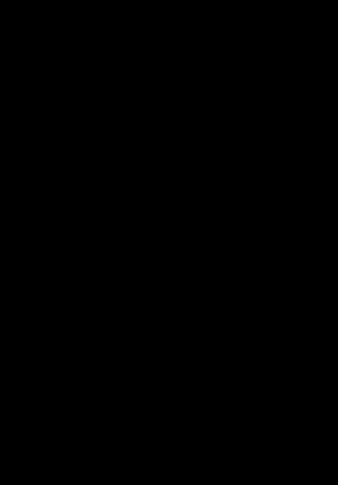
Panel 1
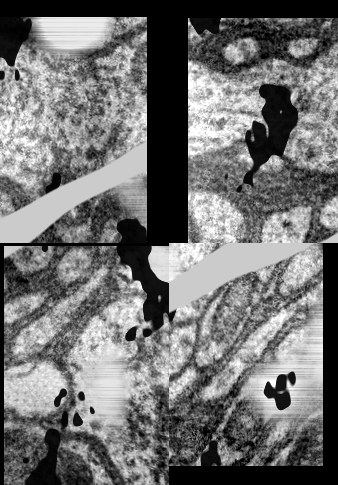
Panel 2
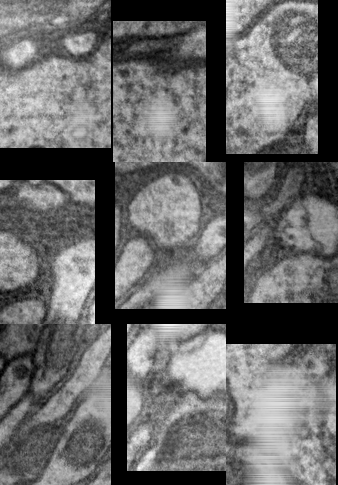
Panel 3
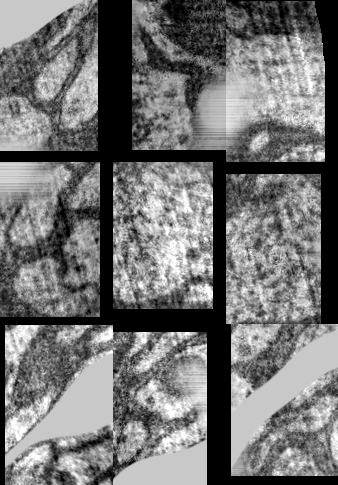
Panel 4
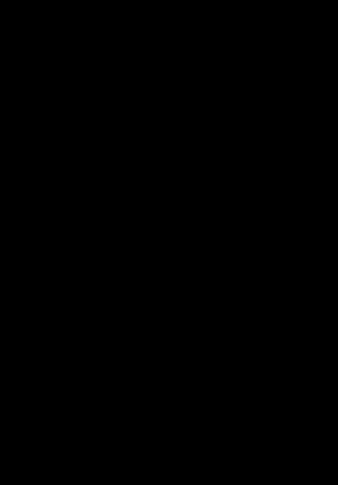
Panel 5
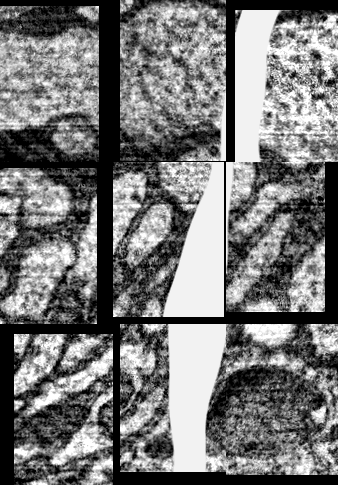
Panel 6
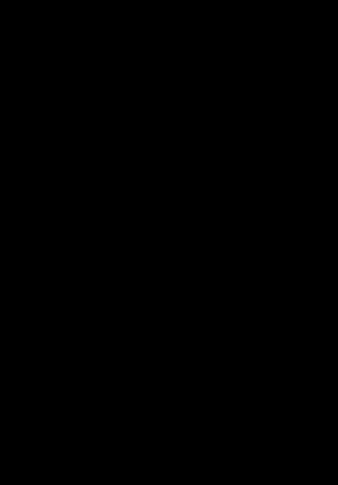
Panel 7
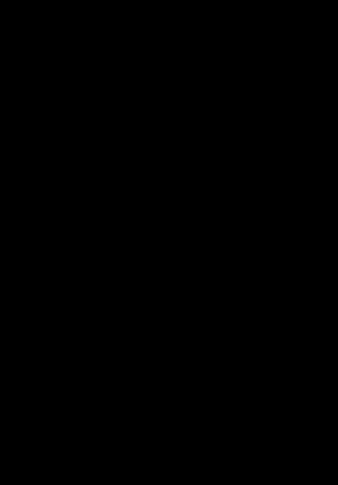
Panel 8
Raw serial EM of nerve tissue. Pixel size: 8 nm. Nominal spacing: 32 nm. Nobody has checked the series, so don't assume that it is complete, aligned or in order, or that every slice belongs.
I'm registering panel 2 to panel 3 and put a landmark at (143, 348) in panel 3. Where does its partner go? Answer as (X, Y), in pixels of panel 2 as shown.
(291, 347)

